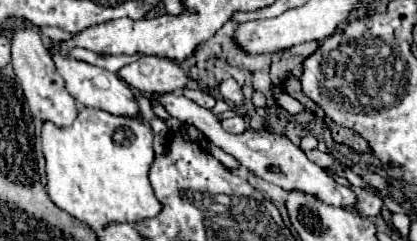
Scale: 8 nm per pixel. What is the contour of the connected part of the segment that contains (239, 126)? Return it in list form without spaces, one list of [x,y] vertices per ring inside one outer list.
[[[241,116],[227,118],[227,120],[223,120],[223,122],[221,122],[221,126],[223,126],[223,130],[225,130],[225,132],[229,132],[229,134],[243,134],[243,132],[245,132],[245,128],[247,128],[247,124],[245,124],[245,120],[243,120]]]

